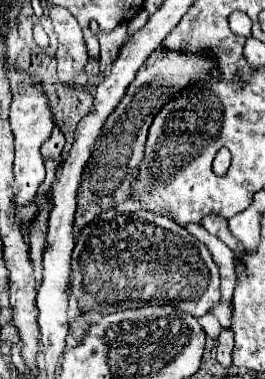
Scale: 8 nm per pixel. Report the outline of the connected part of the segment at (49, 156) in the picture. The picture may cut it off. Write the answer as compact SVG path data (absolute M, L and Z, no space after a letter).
M54 128L54 130L52 130L52 136L44 142L42 158L44 158L44 160L52 160L52 162L60 164L62 148L64 148L64 134L62 134L58 128Z

